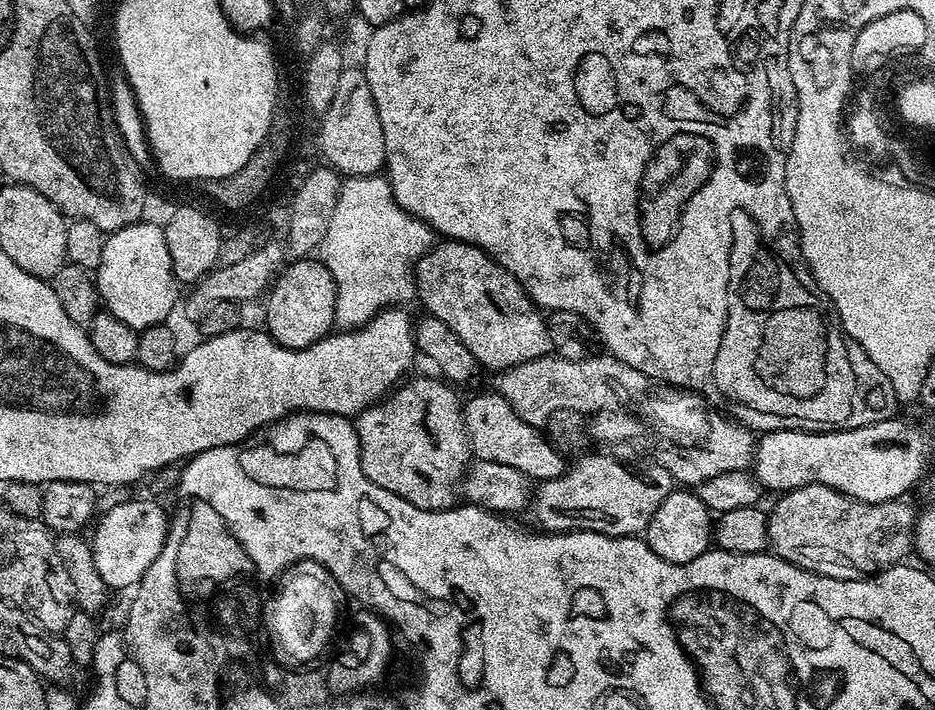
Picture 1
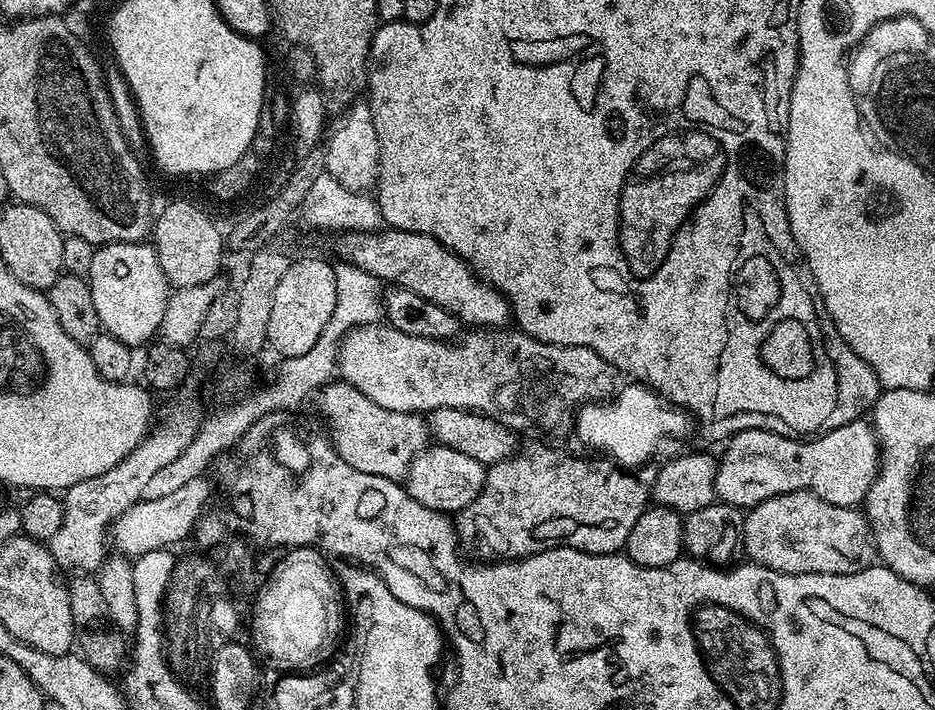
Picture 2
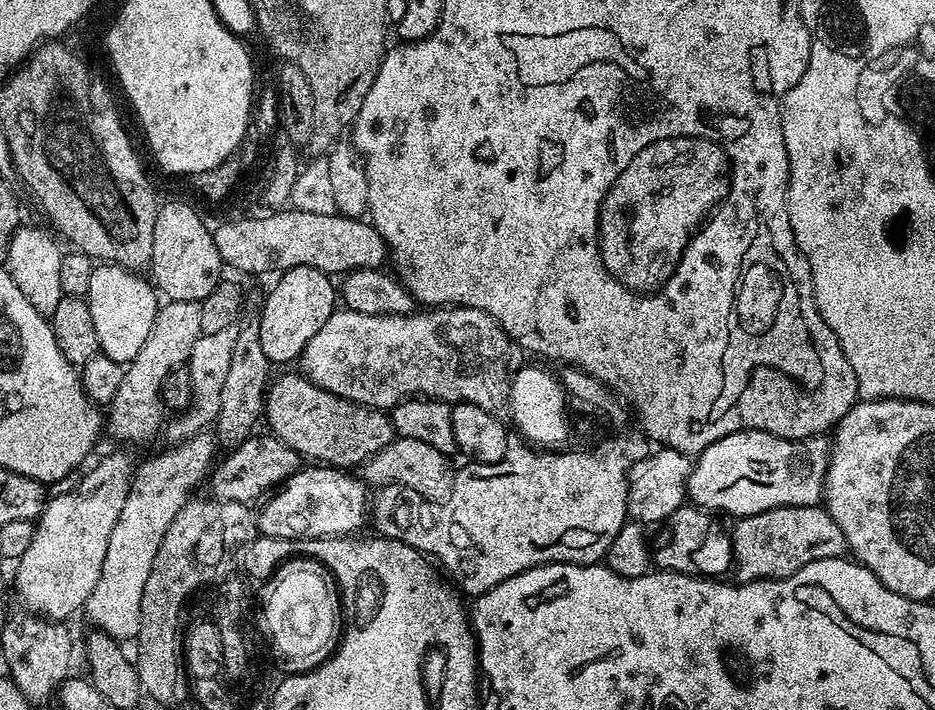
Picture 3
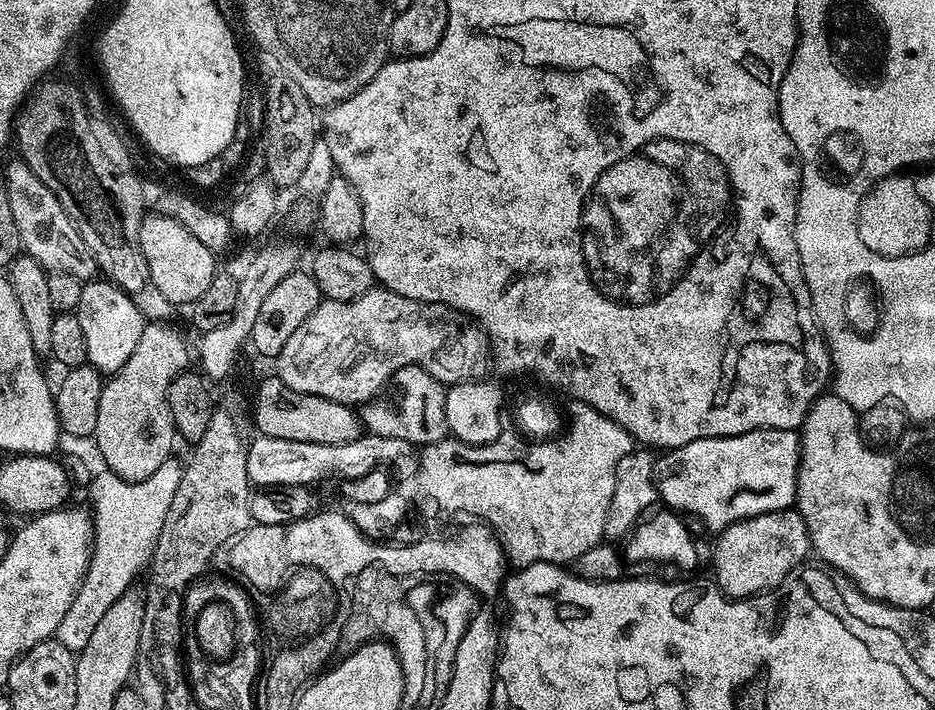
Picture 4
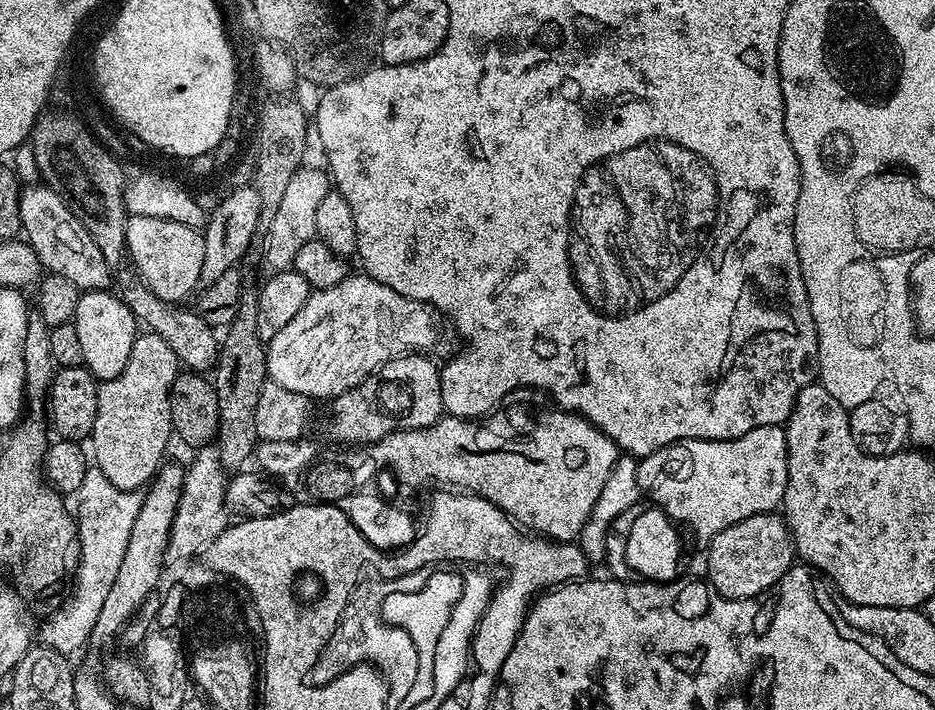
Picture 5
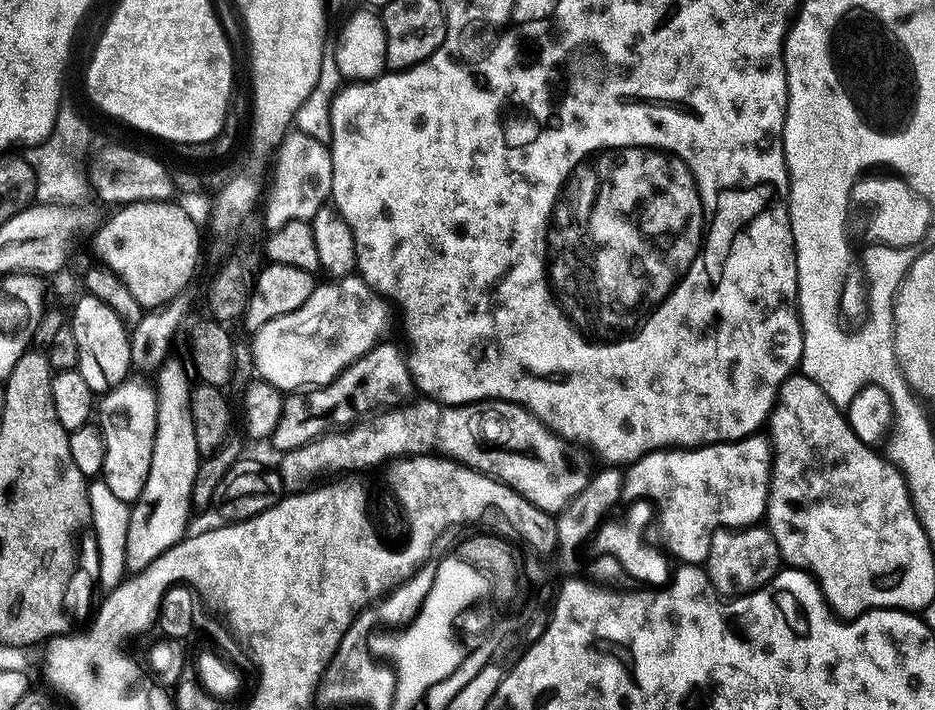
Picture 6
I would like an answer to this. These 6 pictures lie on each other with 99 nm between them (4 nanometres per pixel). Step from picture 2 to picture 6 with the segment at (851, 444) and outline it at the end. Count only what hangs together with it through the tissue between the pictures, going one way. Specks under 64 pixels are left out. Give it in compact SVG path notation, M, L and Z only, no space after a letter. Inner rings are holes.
M753 434L743 440L705 444L703 448L661 450L646 454L623 473L623 499L651 500L664 535L663 547L684 564L703 565L708 558L712 533L721 528L752 526L765 515L768 507L768 485L772 483L772 445L763 435Z

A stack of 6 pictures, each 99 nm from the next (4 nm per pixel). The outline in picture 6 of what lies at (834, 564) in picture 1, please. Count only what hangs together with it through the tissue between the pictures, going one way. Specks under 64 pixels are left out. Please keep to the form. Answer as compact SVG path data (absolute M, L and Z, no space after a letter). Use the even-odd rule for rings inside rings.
M767 527L721 528L712 533L706 571L708 581L713 584L721 597L735 598L756 592L764 585L773 583L781 568L778 542L774 542L772 533Z

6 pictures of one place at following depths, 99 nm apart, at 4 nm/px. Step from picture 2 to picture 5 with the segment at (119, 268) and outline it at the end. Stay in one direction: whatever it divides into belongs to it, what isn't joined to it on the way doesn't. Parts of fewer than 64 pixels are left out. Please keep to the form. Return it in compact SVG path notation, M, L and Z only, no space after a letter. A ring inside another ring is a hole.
M81 291L74 323L78 330L78 342L82 342L82 364L97 381L118 378L132 353L138 335L138 323L134 314L119 295L111 291Z

